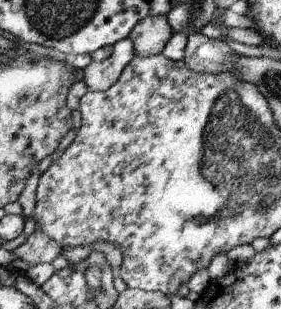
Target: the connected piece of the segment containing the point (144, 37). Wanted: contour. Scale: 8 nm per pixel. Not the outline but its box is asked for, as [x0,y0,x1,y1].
[129,17,173,57]

